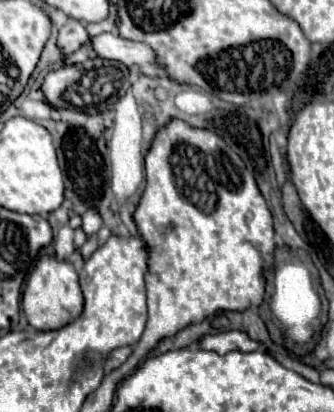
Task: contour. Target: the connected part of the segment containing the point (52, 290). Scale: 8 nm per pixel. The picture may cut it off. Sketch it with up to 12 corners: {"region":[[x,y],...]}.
{"region":[[42,256],[22,308],[36,330],[78,318],[84,296],[74,266]]}

